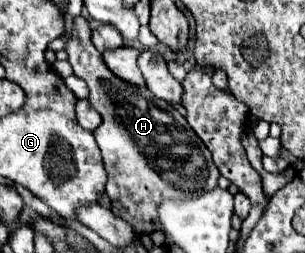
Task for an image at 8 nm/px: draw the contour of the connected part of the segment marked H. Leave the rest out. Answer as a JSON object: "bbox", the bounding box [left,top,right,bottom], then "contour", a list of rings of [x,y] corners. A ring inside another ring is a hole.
{"bbox":[67,22,219,236],"contour":[[[75,22],[67,54],[73,74],[87,82],[89,102],[103,118],[103,124],[93,132],[93,136],[101,148],[107,172],[105,194],[111,198],[111,212],[115,216],[129,222],[139,236],[145,232],[149,234],[159,230],[159,202],[215,188],[219,170],[211,160],[211,152],[187,124],[185,116],[161,98],[155,98],[147,86],[131,84],[107,70],[89,36],[89,24]]]}

